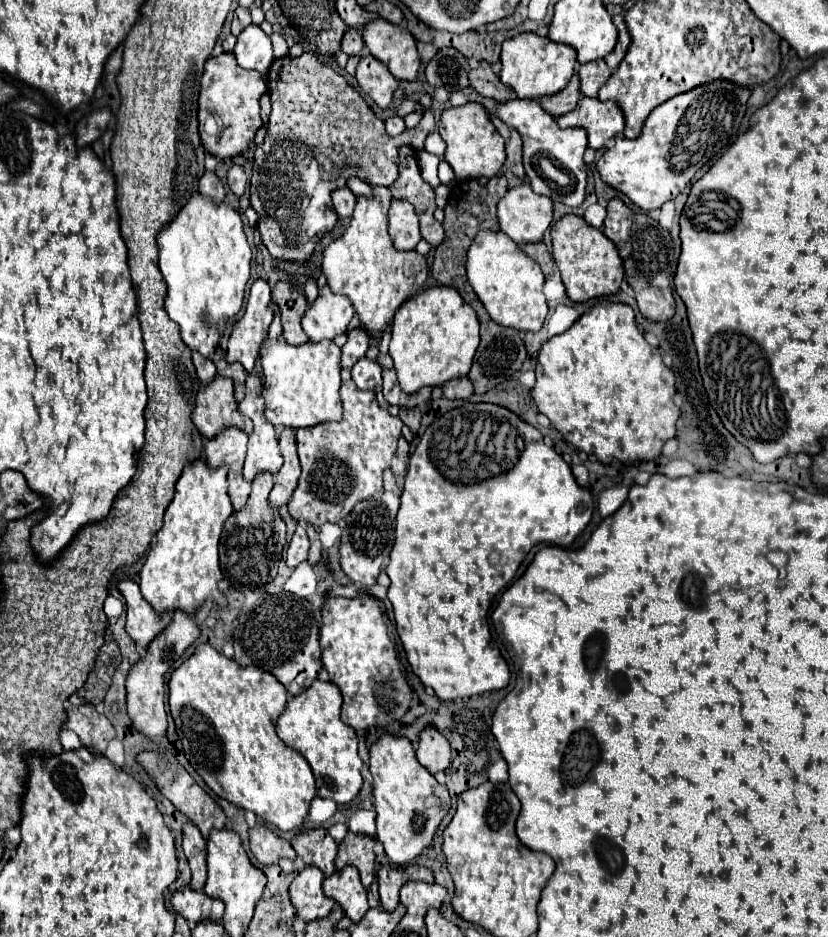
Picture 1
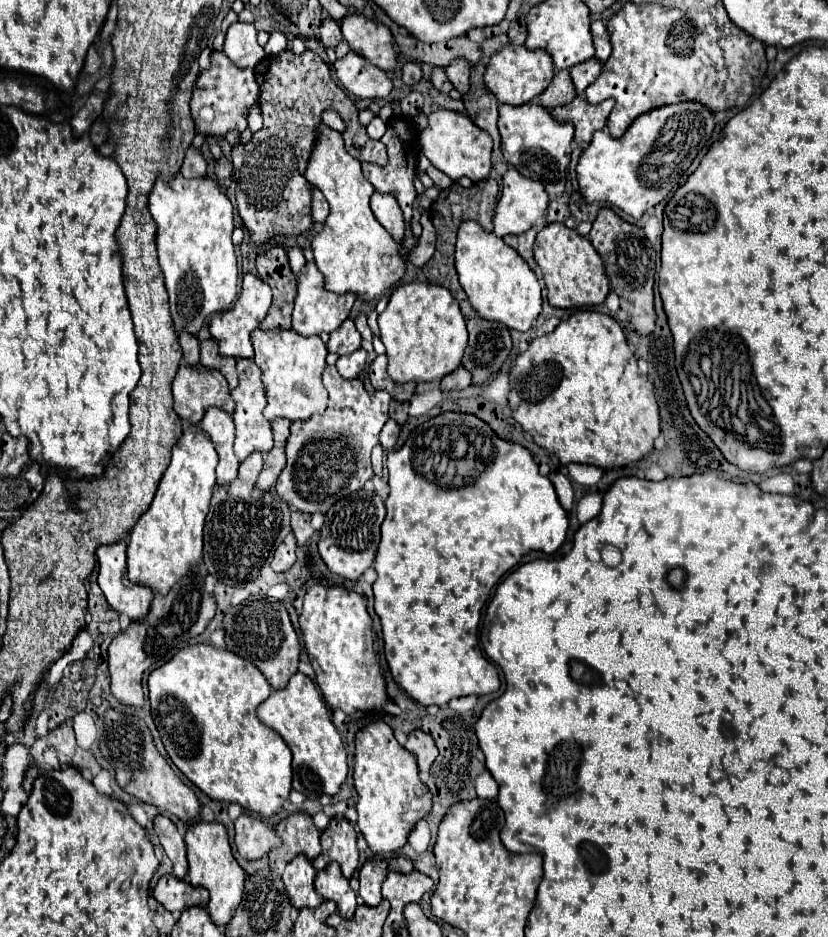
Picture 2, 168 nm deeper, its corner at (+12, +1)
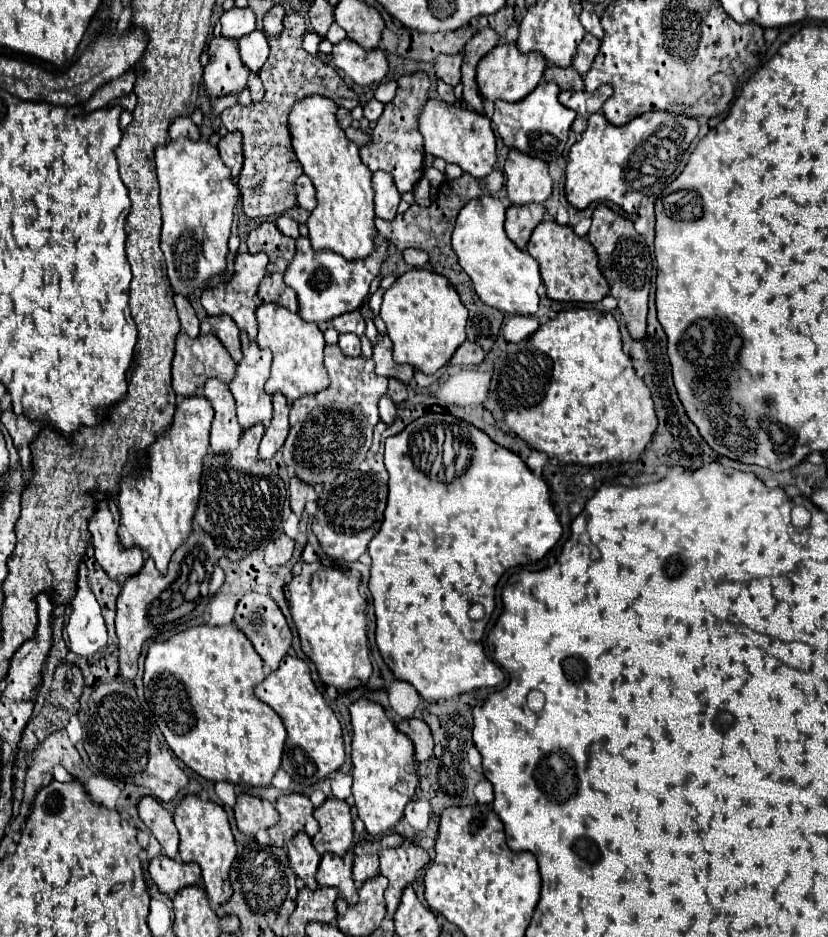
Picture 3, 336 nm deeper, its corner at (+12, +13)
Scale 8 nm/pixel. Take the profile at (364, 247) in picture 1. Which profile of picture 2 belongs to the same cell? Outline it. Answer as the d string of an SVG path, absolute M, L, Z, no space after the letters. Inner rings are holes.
M326 125L320 127L320 137L308 161L304 177L318 187L330 203L330 215L324 229L314 237L314 261L324 275L324 287L346 295L352 293L364 303L374 301L384 291L394 287L406 273L406 249L392 241L384 227L376 221L370 209L370 197L376 191L362 175L362 165L346 153L342 135Z

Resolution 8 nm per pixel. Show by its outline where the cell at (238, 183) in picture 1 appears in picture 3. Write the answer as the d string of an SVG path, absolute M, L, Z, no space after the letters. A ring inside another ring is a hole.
M228 133L226 137L222 137L218 143L218 151L220 151L220 157L226 163L226 167L232 171L232 177L238 177L242 163L244 163L240 133Z

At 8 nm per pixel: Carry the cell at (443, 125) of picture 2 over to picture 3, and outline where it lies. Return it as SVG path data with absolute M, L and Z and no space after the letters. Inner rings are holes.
M428 99L418 117L418 131L424 137L426 153L440 157L446 163L460 165L462 171L478 179L492 173L496 163L496 137L488 117L464 107L454 107L444 101Z

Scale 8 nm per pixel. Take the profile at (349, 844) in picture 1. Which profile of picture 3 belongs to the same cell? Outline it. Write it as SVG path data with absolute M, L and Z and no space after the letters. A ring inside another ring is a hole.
M336 797L326 799L318 809L314 809L314 819L320 825L320 831L312 837L312 845L318 853L336 853L336 855L344 855L348 851L348 847L352 845L352 817L350 817L350 807L346 801L338 801Z

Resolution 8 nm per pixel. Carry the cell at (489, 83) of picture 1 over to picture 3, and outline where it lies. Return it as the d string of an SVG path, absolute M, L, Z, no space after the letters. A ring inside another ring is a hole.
M438 55L434 63L436 77L448 85L458 85L460 65L462 65L462 55Z

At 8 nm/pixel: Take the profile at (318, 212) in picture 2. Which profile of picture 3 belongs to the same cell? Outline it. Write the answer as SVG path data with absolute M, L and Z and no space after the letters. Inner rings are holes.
M300 175L296 179L296 201L298 201L298 207L306 211L312 211L316 207L316 191L306 175Z

